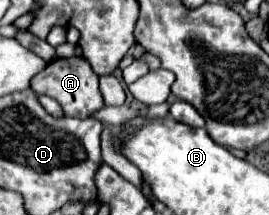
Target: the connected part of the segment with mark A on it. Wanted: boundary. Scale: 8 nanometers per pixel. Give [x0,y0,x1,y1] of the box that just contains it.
[30,56,104,118]

